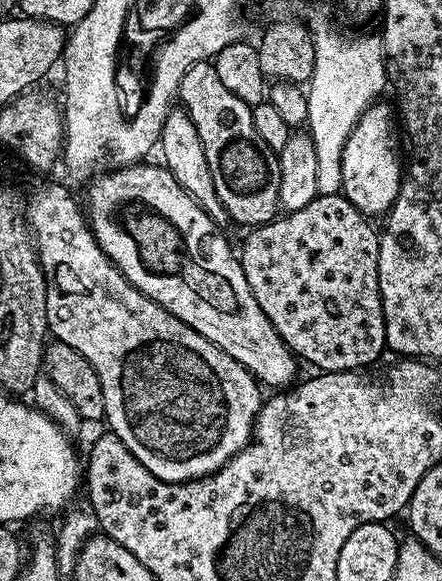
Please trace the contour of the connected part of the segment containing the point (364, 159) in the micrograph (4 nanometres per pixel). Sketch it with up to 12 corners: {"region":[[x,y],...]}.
{"region":[[383,100],[343,149],[341,193],[386,215],[404,169],[396,115]]}

